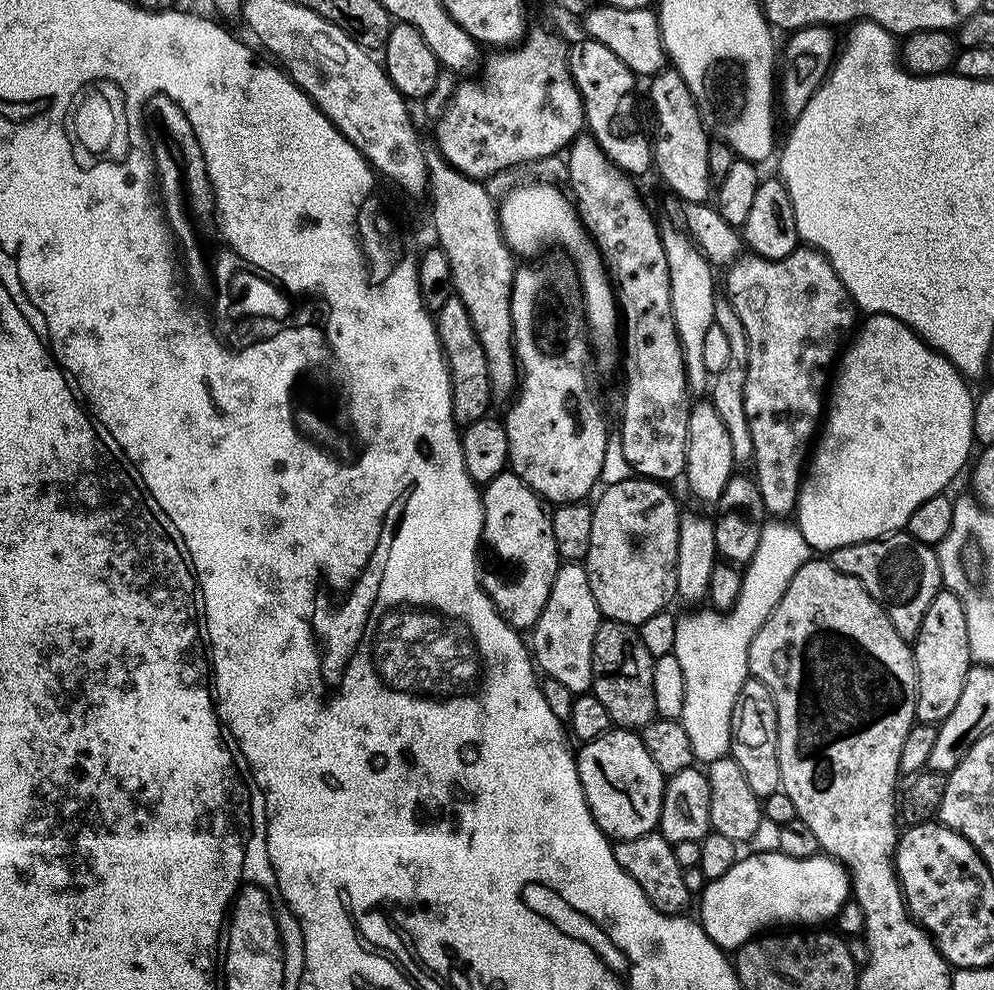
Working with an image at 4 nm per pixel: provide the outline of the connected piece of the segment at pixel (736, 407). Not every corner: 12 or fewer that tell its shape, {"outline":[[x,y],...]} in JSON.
{"outline":[[717,295],[714,324],[730,346],[710,399],[730,434],[737,466],[751,465],[746,418],[750,346],[727,295]]}

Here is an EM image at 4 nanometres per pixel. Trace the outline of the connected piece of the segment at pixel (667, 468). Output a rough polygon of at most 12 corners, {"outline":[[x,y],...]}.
{"outline":[[687,376],[623,378],[620,452],[637,477],[684,476]]}

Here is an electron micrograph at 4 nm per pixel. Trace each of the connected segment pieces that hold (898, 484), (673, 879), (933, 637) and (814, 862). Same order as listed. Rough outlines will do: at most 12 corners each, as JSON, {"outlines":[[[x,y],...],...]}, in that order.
{"outlines":[[[872,314],[835,365],[794,523],[901,531],[974,449],[959,368]],[[661,832],[619,841],[616,867],[654,910],[684,916],[694,894]],[[951,590],[918,630],[916,718],[938,726],[973,667],[966,610]],[[827,854],[737,859],[699,893],[722,950],[820,926],[850,899]]]}

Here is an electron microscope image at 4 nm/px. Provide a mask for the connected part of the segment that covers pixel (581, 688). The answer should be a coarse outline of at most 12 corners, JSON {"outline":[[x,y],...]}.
{"outline":[[561,563],[530,629],[534,664],[592,687],[602,617],[583,563]]}

